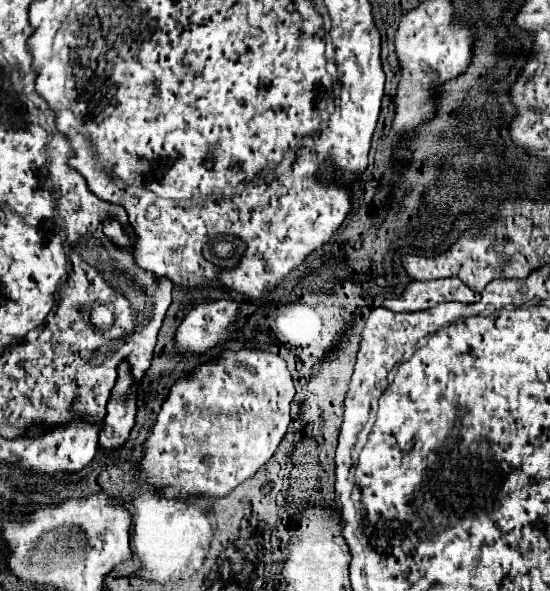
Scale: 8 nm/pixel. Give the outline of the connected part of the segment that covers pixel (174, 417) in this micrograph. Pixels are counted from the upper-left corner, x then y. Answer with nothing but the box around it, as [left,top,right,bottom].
[140,349,294,499]

